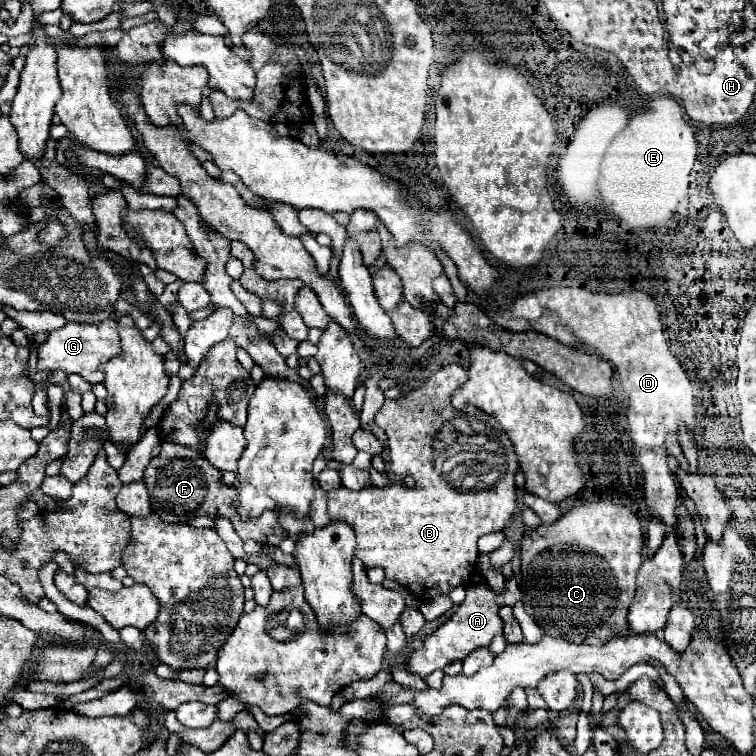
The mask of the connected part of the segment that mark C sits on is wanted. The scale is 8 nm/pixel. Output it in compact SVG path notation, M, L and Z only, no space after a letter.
M608 498L598 502L586 502L572 508L558 522L538 526L526 532L520 540L522 556L522 594L526 612L536 624L552 638L564 638L572 642L584 642L590 636L608 640L612 636L626 636L626 614L634 600L636 574L644 562L644 532L638 516L618 502Z

